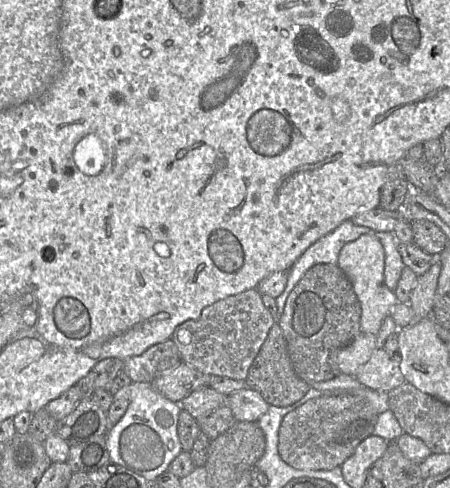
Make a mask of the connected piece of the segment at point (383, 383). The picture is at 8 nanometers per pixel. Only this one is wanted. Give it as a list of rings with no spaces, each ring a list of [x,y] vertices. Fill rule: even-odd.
[[[381,347],[373,351],[369,360],[359,369],[355,377],[363,386],[383,392],[390,392],[406,382],[399,363],[391,359]]]

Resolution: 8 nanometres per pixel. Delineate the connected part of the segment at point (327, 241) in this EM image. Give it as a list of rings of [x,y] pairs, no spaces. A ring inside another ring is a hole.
[[[347,220],[311,244],[289,269],[285,289],[275,298],[278,319],[283,312],[288,295],[309,268],[318,263],[338,264],[338,256],[342,247],[369,231],[372,230]]]

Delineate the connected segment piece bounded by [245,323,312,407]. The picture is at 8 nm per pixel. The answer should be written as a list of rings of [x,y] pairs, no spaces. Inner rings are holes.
[[[274,323],[259,353],[255,357],[245,379],[247,388],[257,391],[270,405],[283,407],[292,405],[305,397],[312,388],[295,373],[287,348],[287,343],[278,323]]]

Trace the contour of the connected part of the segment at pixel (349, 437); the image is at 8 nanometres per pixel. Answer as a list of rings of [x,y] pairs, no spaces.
[[[323,395],[286,414],[279,429],[278,453],[298,470],[331,470],[340,467],[373,430],[380,414],[368,401],[351,395]]]

